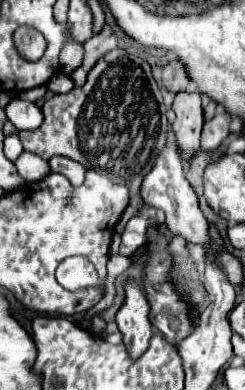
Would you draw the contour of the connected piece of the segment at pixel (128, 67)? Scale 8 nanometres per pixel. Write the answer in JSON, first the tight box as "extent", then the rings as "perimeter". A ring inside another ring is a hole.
{"extent":[20,48,169,234],"perimeter":[[[115,48],[109,52],[109,62],[101,58],[95,64],[83,86],[47,98],[41,110],[45,116],[43,124],[37,130],[20,131],[23,150],[33,152],[43,160],[67,156],[81,162],[85,168],[101,170],[107,176],[121,174],[121,184],[125,184],[131,194],[131,202],[115,228],[117,234],[123,234],[129,218],[145,204],[141,200],[141,182],[153,168],[169,132],[167,106],[151,66],[139,56]]]}

